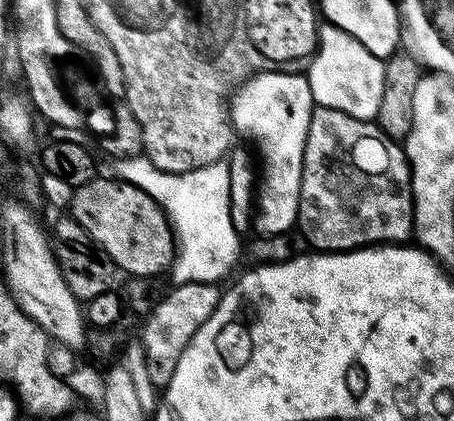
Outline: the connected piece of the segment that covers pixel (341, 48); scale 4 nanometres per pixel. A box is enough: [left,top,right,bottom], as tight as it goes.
[306,25,385,120]

